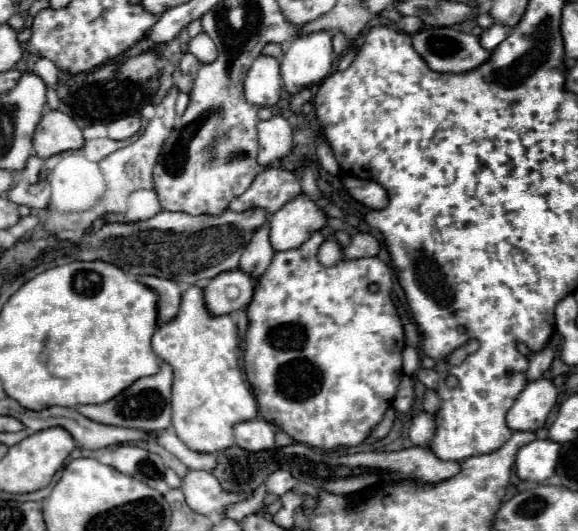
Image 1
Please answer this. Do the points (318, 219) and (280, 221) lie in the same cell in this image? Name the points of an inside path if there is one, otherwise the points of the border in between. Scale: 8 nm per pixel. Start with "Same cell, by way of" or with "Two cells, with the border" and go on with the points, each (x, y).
Same cell, by way of (299, 217)

